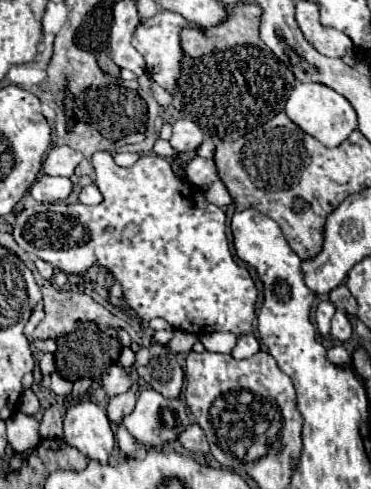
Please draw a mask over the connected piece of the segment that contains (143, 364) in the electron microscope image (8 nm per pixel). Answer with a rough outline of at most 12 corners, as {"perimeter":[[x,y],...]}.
{"perimeter":[[174,331],[170,343],[136,351],[138,375],[164,397],[180,397],[176,355],[198,335]]}

